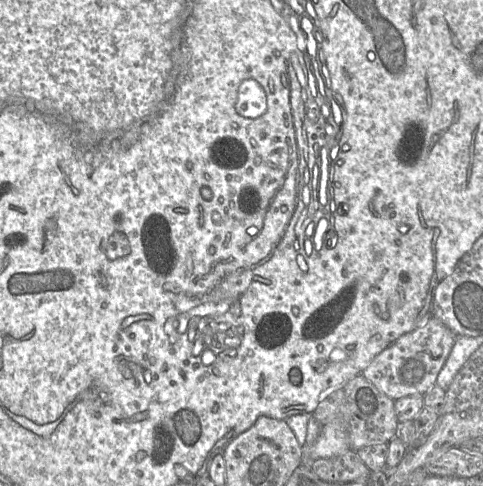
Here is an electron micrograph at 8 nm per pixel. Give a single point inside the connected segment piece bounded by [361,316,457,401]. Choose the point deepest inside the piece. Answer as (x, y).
(410, 366)

